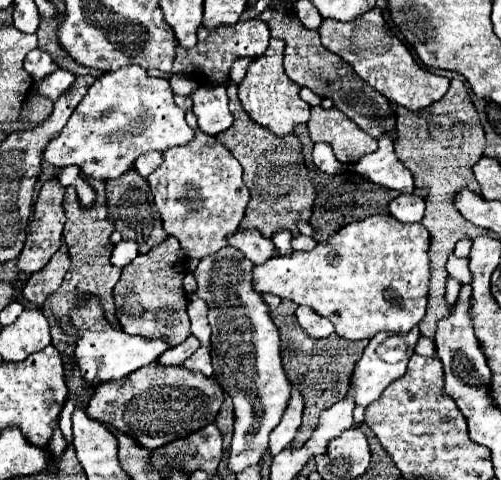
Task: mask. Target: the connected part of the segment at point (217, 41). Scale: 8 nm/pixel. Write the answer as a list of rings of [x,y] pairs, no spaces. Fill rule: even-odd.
[[[251,16],[247,20],[241,20],[233,26],[219,26],[215,30],[207,30],[207,28],[199,28],[199,44],[191,50],[179,48],[177,50],[177,60],[173,64],[173,70],[169,74],[165,74],[165,78],[169,80],[173,74],[191,74],[194,69],[201,67],[203,73],[210,83],[224,84],[229,76],[229,68],[233,64],[235,58],[239,56],[251,56],[251,58],[259,58],[265,54],[267,46],[269,46],[269,28],[265,22],[261,22],[259,18]]]

